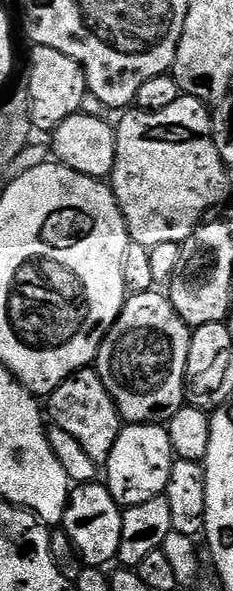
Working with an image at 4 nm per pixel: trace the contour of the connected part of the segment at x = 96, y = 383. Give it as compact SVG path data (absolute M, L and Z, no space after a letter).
M91 367L79 369L72 377L65 379L61 383L61 387L53 390L49 395L49 401L51 401L49 417L53 424L61 427L61 431L69 431L69 435L73 435L73 439L77 439L77 443L81 443L82 449L89 454L89 459L93 459L101 467L106 466L109 455L113 451L113 443L117 443L121 418L109 391L105 387L105 383L101 379L101 375Z

